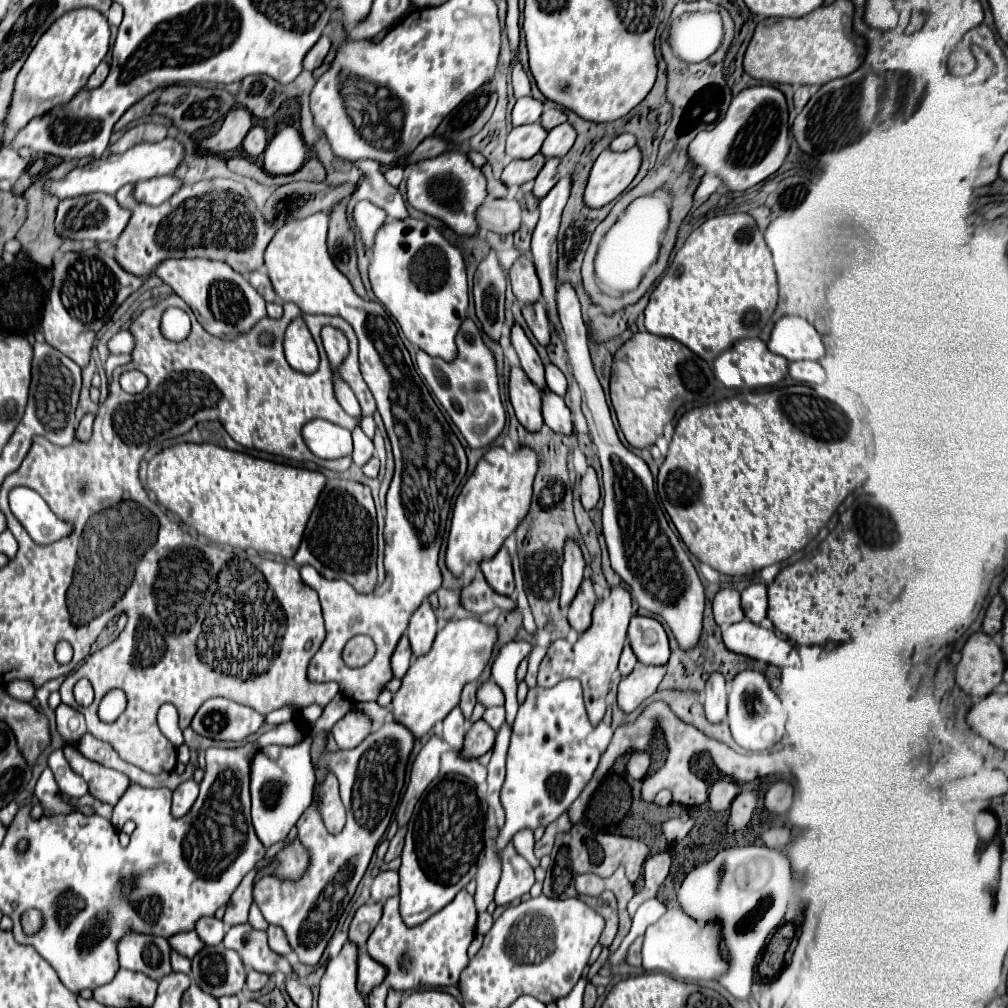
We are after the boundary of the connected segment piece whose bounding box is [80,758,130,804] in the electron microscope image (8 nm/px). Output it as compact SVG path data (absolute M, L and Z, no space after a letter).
M84 758L80 770L82 772L92 770L92 780L88 780L88 782L92 782L90 794L94 794L96 798L100 798L102 802L108 802L108 804L116 804L130 784L128 776L124 776L122 772L104 768L102 764L96 764L94 760L90 762Z

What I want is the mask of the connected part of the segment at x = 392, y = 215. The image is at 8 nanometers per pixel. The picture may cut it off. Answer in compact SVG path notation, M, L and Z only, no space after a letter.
M358 160L356 166L360 168L364 180L356 190L356 200L370 200L372 204L386 210L388 220L402 220L408 216L406 202L400 196L398 188L390 186L382 176L382 166L376 160Z

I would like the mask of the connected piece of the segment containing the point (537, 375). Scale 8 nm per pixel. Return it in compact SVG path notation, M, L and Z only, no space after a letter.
M518 324L512 328L512 346L514 346L516 352L518 352L520 366L522 366L522 370L526 372L526 376L532 380L532 384L534 384L538 390L546 392L548 388L546 388L546 380L544 380L544 366L542 366L536 350L534 350L534 346L530 344L530 340L526 338L524 330L522 330Z

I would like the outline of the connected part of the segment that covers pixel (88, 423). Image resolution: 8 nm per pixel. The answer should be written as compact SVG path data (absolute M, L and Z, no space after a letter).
M86 414L86 416L82 418L82 422L80 422L78 430L76 430L76 438L78 438L80 442L84 442L84 440L88 440L88 438L92 436L93 422L94 416L92 416L92 414Z

